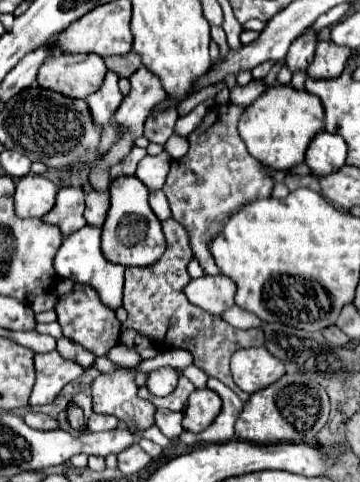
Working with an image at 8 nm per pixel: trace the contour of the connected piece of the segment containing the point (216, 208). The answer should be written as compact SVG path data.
M217 104L213 106L203 122L187 136L189 152L171 162L169 176L163 184L163 192L171 204L171 216L181 222L191 236L191 246L195 260L201 264L205 274L219 274L213 256L209 254L209 238L221 230L225 218L241 210L249 200L269 198L273 190L273 178L263 170L263 166L249 156L239 132L237 122L245 106L237 104Z

